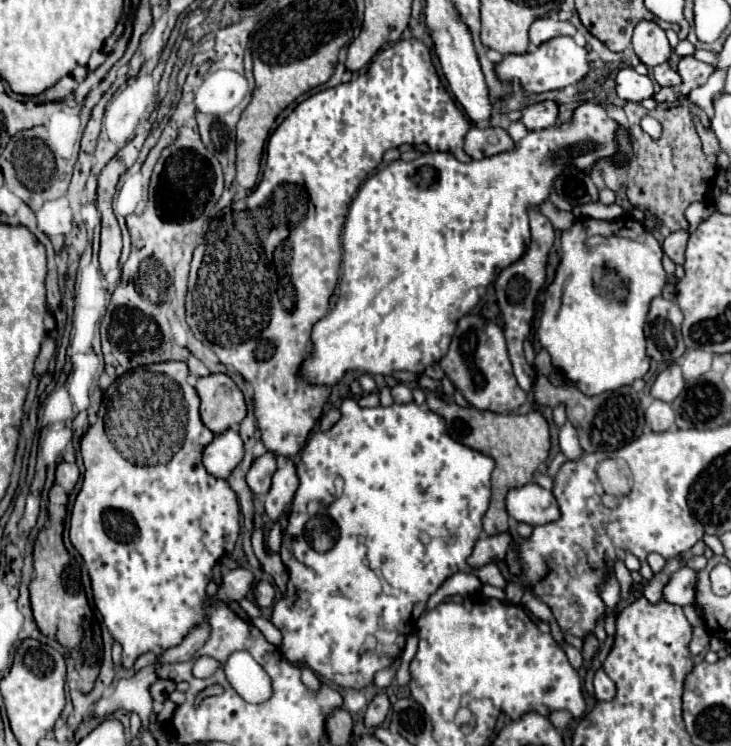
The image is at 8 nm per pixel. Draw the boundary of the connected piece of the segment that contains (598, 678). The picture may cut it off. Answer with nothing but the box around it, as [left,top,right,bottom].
[594,668,616,700]

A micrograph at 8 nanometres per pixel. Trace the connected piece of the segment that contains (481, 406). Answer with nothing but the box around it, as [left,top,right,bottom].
[440,314,526,414]

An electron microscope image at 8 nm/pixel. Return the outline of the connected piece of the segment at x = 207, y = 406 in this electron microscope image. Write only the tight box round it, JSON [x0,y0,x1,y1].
[196,374,246,434]

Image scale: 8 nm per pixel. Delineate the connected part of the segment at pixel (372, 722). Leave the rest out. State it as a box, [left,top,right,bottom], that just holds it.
[364,694,390,728]

